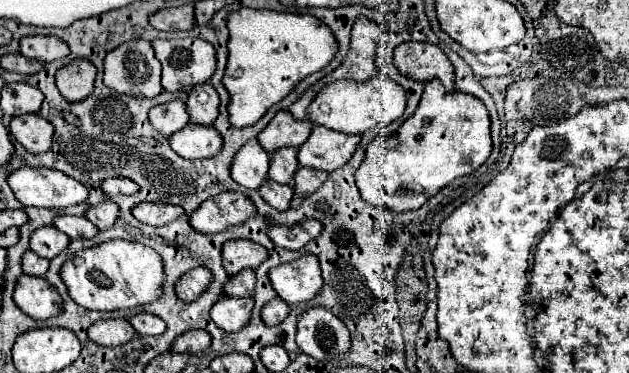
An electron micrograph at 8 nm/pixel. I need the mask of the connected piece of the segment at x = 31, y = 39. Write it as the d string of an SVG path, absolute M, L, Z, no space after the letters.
M29 35L21 41L21 55L27 59L37 59L43 63L59 61L69 55L69 47L55 39L55 37L43 37L43 35Z

